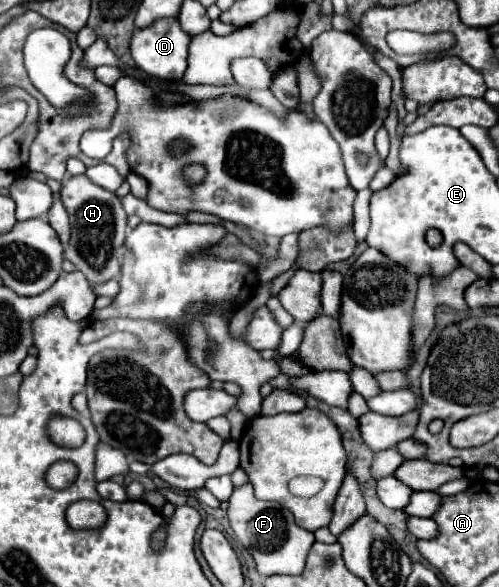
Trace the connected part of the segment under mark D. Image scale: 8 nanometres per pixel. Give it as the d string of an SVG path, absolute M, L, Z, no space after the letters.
M159 18L145 28L133 30L131 56L135 60L135 66L141 72L145 72L153 78L179 82L187 70L187 44L189 44L189 40L191 40L191 36L187 36L187 32L183 32L177 18Z

